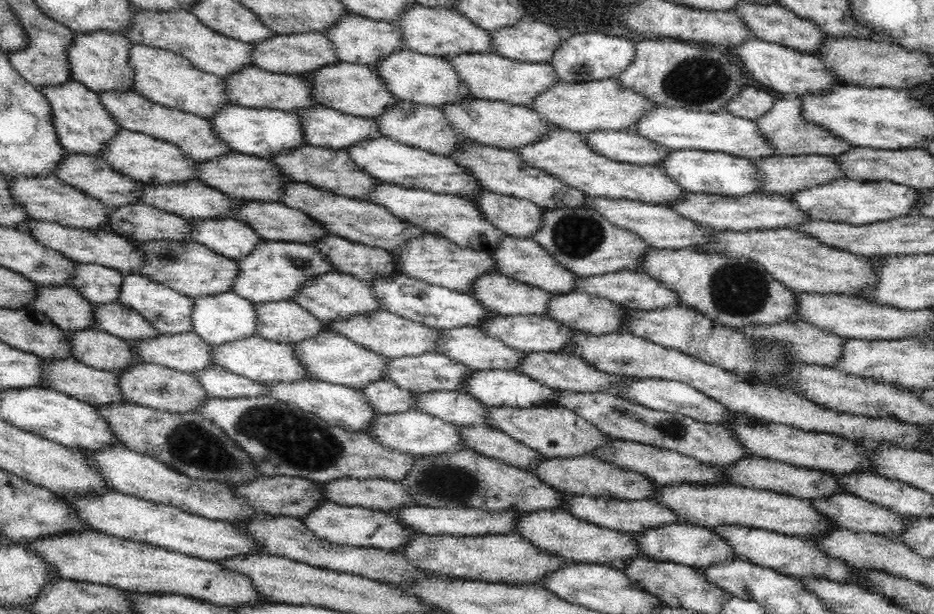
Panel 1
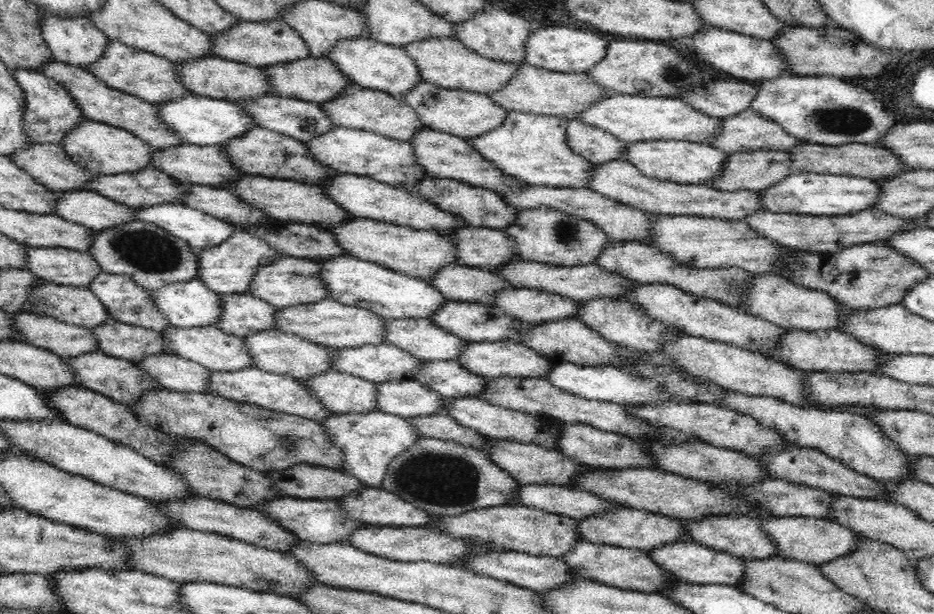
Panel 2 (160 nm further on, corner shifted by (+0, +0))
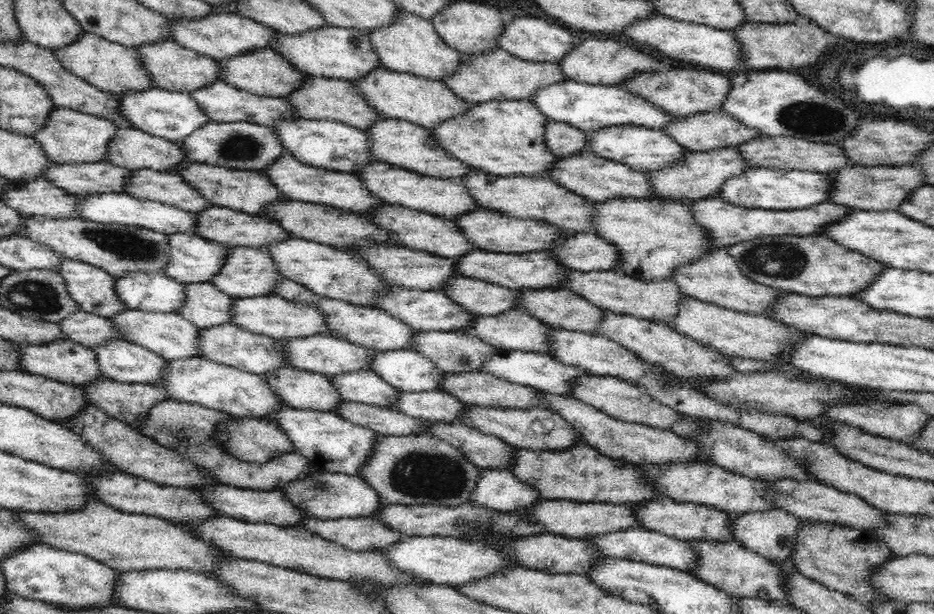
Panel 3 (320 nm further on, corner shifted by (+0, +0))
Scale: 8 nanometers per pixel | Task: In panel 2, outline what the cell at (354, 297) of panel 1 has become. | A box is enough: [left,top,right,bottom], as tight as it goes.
[249,255,328,307]

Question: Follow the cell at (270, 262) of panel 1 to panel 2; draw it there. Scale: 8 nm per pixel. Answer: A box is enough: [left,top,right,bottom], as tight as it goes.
[197,226,289,294]

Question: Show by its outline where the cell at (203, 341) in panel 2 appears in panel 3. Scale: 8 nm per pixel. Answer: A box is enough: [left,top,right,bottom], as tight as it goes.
[107,308,201,361]

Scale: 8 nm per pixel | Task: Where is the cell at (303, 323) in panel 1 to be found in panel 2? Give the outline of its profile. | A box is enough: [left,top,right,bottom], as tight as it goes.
[216,293,279,337]

